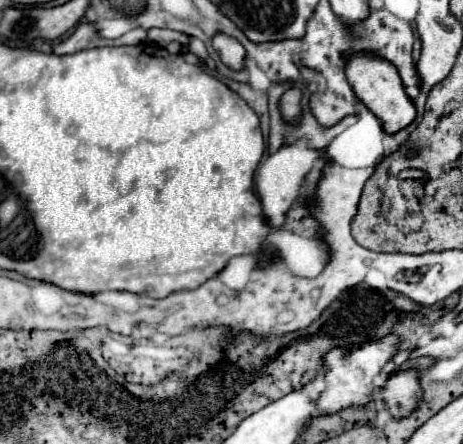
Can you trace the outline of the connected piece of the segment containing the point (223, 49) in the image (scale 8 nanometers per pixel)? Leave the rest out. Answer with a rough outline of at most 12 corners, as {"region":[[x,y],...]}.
{"region":[[213,37],[213,49],[233,71],[245,67],[245,49],[239,41]]}

